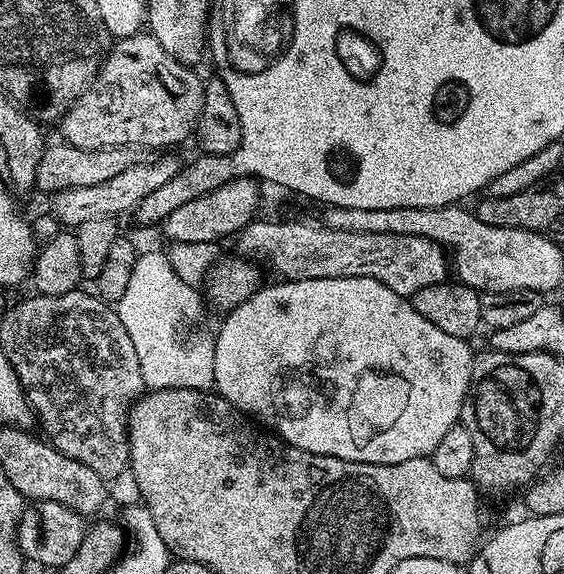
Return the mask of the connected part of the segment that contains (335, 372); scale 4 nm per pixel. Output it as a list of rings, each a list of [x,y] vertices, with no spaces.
[[[328,277],[277,282],[271,287],[259,286],[252,297],[225,312],[226,320],[223,321],[218,335],[213,336],[214,387],[217,394],[223,395],[243,415],[269,429],[283,443],[291,443],[296,449],[313,455],[340,457],[344,461],[357,463],[399,463],[433,456],[444,433],[448,433],[448,429],[459,422],[462,414],[462,402],[466,400],[470,374],[474,368],[475,352],[470,351],[471,344],[460,337],[452,337],[452,333],[444,333],[444,329],[432,325],[432,321],[420,317],[407,296],[388,289],[388,285],[372,277]]]

